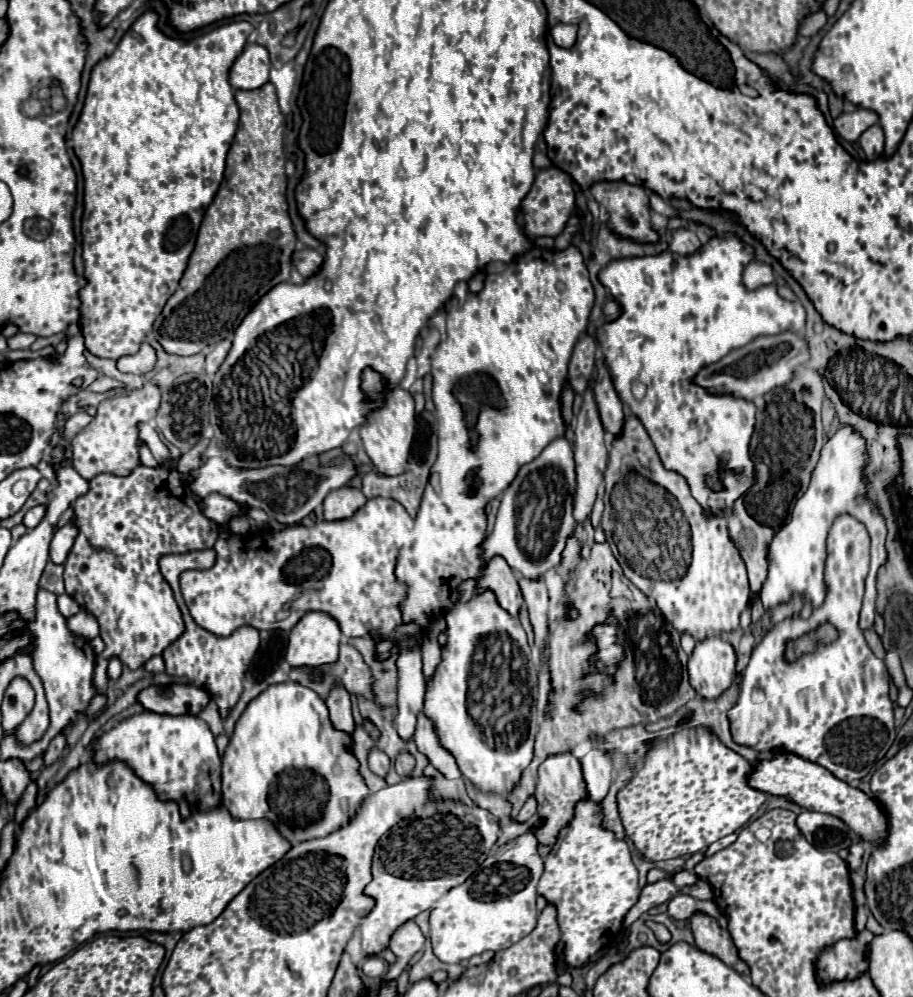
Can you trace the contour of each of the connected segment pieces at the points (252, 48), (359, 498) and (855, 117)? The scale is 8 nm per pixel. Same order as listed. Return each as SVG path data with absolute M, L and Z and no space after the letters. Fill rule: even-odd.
M246 45L230 69L232 89L254 91L268 83L270 59L262 45Z
M340 487L336 491L330 491L324 499L324 519L326 521L342 521L350 519L360 507L366 505L366 497L360 489L352 487Z
M856 109L852 113L842 113L838 119L834 119L834 129L842 139L854 143L866 129L870 129L876 123L878 123L876 113L866 109Z

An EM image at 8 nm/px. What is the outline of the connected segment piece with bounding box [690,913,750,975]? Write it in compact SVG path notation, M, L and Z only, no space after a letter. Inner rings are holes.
M696 913L696 915L690 919L690 925L692 925L694 939L696 939L696 947L698 947L700 951L718 957L722 963L726 963L728 967L732 967L732 969L738 971L740 975L750 975L750 969L748 969L748 965L740 959L738 949L736 949L736 945L734 945L734 941L732 941L730 933L724 931L724 929L720 929L718 923L716 923L716 919Z

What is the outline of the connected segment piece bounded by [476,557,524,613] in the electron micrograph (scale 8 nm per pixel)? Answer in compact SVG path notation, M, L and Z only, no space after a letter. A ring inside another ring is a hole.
M492 557L476 577L476 593L492 591L496 601L508 613L518 613L520 605L524 603L522 591L514 577L514 571L508 567L504 557Z

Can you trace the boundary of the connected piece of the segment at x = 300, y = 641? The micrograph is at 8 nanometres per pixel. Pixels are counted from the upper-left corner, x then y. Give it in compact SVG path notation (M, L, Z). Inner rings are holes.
M306 613L290 633L286 661L290 667L308 667L314 681L322 681L322 665L338 661L340 627L326 613Z

